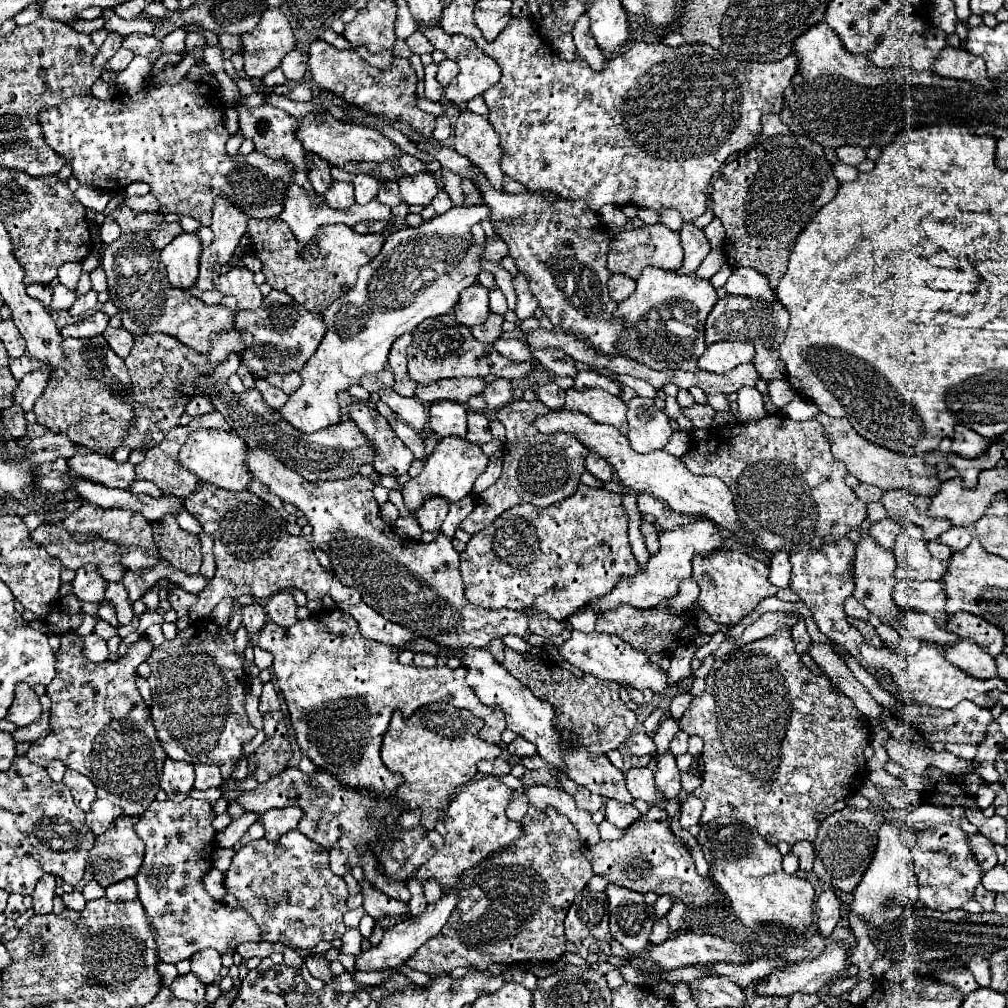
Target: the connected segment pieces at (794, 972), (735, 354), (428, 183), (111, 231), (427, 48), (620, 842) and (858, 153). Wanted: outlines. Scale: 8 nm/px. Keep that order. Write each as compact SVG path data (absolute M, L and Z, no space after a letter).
M835 941L827 945L823 953L817 955L815 959L801 959L797 963L787 963L783 969L773 969L767 977L759 979L753 989L757 995L763 995L763 997L789 997L791 993L817 993L823 985L845 975L849 967L847 959L849 959L849 949L843 943Z
M719 341L719 343L707 345L705 353L697 361L697 367L703 371L725 373L741 363L751 363L753 355L755 355L755 349L751 343Z
M415 173L415 175L403 175L399 181L399 191L403 197L403 203L407 205L429 205L431 199L439 193L439 187L431 173Z
M107 215L105 217L105 221L101 223L101 241L105 243L105 245L109 245L109 243L113 243L119 235L121 235L121 231L119 231L119 227L115 225L115 221L111 221L111 215Z
M413 33L409 39L407 39L407 45L413 53L417 55L423 55L423 53L433 53L435 47L431 45L431 41L427 41L427 37L423 33Z
M651 807L647 815L643 815L639 821L635 821L635 825L629 825L627 829L623 829L621 839L617 839L617 841L599 841L597 845L587 847L585 857L587 857L587 861L591 861L595 875L605 877L613 885L619 885L619 887L625 887L625 889L631 889L631 891L637 891L637 893L645 893L645 891L655 891L657 895L669 893L669 895L673 895L675 901L693 903L693 905L689 905L691 909L717 903L715 889L713 889L711 881L701 877L695 871L695 863L691 859L691 853L687 853L685 847L671 833L669 823L667 823L667 813L659 807Z
M851 145L837 147L837 157L839 157L839 161L841 161L841 163L855 165L855 167L867 159L865 149L861 149L861 147L851 147Z

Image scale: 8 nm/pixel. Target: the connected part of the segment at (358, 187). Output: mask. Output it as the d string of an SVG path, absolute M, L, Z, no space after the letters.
M355 175L353 187L355 187L355 201L359 205L365 205L365 203L369 203L371 199L377 197L379 181L371 175Z

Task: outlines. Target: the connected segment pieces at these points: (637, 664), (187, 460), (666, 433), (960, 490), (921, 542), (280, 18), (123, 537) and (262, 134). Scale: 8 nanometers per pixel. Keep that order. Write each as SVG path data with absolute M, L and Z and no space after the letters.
M571 631L571 639L567 639L563 645L559 645L559 655L571 663L573 667L579 667L581 671L589 673L589 675L595 675L599 679L609 679L609 681L615 681L619 685L635 685L639 689L643 687L649 687L651 691L655 693L663 693L663 695L669 695L669 697L675 697L679 695L681 687L689 689L691 685L685 685L685 683L679 683L677 687L667 687L667 677L665 677L665 671L661 671L655 663L649 661L649 657L641 651L635 651L633 647L625 645L619 637L613 637L613 635L607 635L607 633L581 633L581 631Z
M197 429L189 433L187 441L183 443L179 451L179 465L195 473L201 483L211 483L229 491L243 491L251 481L251 473L247 473L243 467L245 449L245 441L241 441L233 431L225 433L221 429Z
M643 397L631 399L627 409L627 421L629 421L627 439L631 441L631 447L637 453L651 453L663 449L671 439L673 429L669 417L655 407L653 399Z
M955 477L931 497L931 505L925 513L929 517L947 517L953 525L971 525L983 517L989 505L991 493L987 493L987 489L979 489L979 485L973 491L965 489L959 477Z
M895 519L895 523L901 527L901 533L897 535L897 545L893 549L897 561L897 571L895 571L897 581L905 579L939 581L947 571L947 563L931 557L921 527L903 519Z
M267 9L259 25L241 35L243 39L243 57L245 57L245 75L247 77L265 77L269 71L281 65L281 59L295 49L293 29L287 17L279 9Z
M85 503L75 513L71 513L65 519L61 519L59 525L63 529L67 529L69 533L91 533L91 535L99 535L101 539L109 539L117 547L127 549L127 553L123 553L119 557L119 561L125 567L125 571L151 569L151 567L159 565L159 561L161 561L159 547L155 545L155 539L151 535L151 523L145 521L145 517L139 517L139 513L131 513L127 509L125 511L123 509L103 509L99 505Z
M239 105L237 113L239 113L239 129L241 129L243 137L251 139L255 143L255 149L265 153L267 157L271 157L271 159L287 159L295 169L295 183L315 195L315 191L311 191L311 183L307 179L307 169L303 165L305 149L303 149L301 141L297 141L293 137L293 131L297 127L297 119L291 117L289 113L285 113L283 109L273 107L273 105L259 105L259 107Z

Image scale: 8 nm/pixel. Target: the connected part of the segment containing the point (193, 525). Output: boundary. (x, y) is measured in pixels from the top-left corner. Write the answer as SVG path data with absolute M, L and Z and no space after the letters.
M183 509L174 515L177 522L184 530L197 535L201 533L200 523L192 515L190 515L187 510Z

